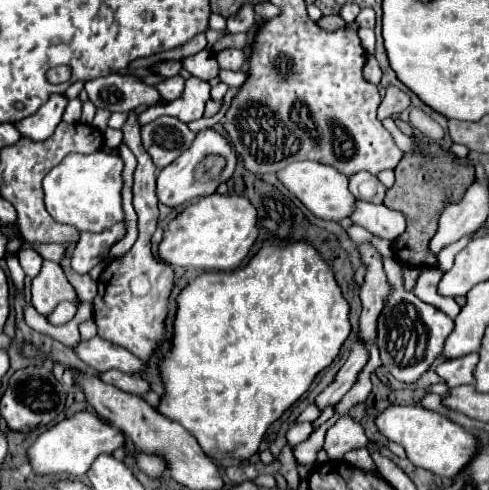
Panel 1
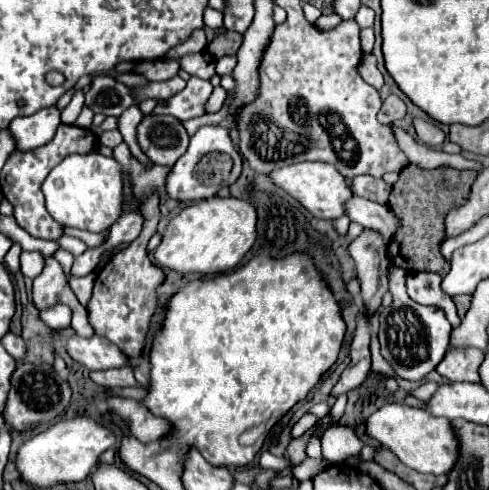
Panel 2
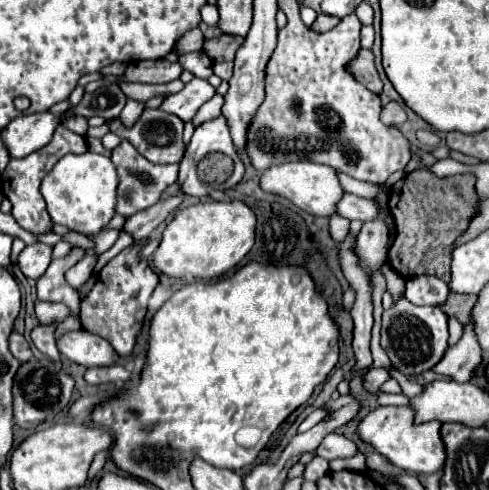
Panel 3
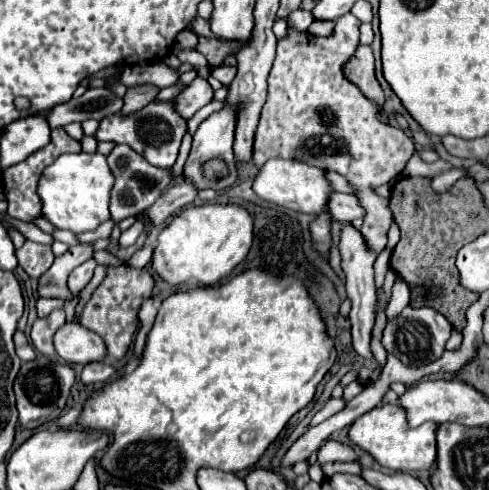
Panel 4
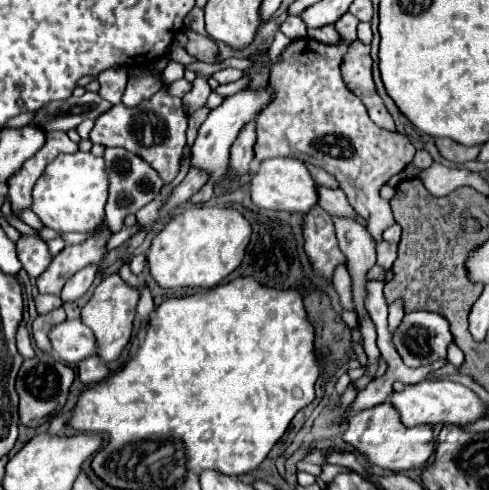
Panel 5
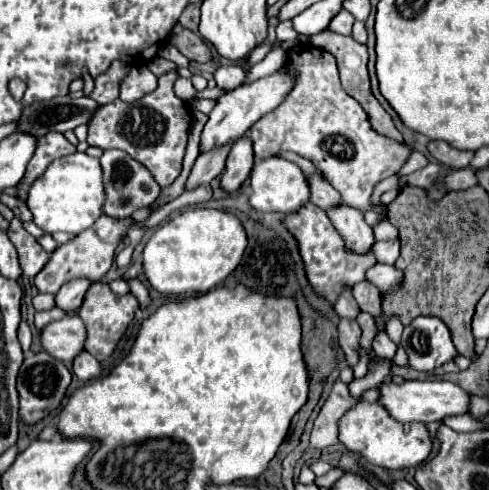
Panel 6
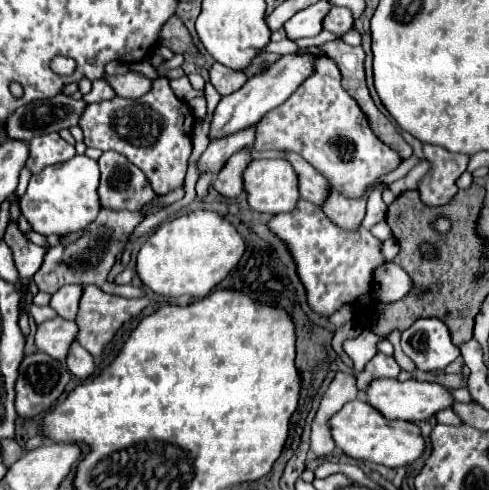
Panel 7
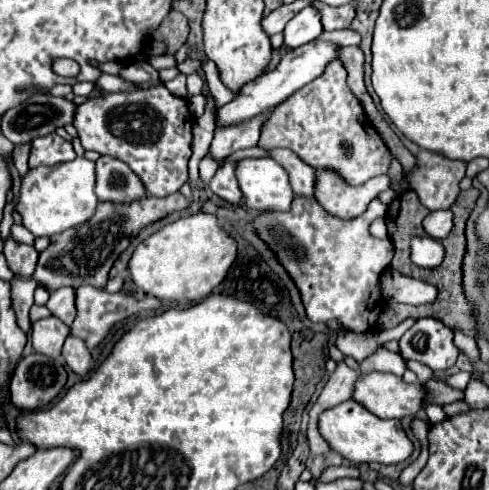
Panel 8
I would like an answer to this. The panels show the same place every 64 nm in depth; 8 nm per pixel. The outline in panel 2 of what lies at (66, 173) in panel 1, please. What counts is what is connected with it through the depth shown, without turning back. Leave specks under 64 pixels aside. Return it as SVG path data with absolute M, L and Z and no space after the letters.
M98 152L66 156L42 184L46 208L62 226L74 226L88 232L108 230L122 214L122 170L114 158Z

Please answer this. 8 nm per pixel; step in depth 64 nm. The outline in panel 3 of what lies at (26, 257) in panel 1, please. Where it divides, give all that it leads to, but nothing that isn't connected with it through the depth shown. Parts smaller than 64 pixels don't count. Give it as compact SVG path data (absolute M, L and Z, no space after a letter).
M30 244L18 256L18 266L26 278L40 278L52 260L52 246L46 244Z

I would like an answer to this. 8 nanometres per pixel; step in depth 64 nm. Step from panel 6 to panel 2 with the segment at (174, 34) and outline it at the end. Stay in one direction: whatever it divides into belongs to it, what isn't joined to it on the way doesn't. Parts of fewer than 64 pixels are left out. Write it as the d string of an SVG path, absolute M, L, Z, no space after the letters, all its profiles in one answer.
M222 32L218 34L208 46L206 50L214 56L214 58L222 58L222 56L230 56L236 54L238 48L242 44L242 34L238 32Z

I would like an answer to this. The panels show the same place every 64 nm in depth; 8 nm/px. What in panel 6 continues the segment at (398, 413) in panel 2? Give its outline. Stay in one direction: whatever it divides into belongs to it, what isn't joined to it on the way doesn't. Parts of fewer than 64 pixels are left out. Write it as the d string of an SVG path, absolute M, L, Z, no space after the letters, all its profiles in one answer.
M358 400L340 420L338 420L338 440L350 450L366 458L374 466L382 466L388 470L402 470L422 464L430 450L432 440L424 424L410 424L408 430L400 422L396 422L380 404L370 404L366 400Z

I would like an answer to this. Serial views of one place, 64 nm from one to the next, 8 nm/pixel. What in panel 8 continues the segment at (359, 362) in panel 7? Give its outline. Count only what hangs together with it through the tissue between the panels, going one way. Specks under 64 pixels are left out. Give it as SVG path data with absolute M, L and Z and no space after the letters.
M414 318L410 320L404 320L400 326L392 328L392 330L386 330L386 332L378 332L378 334L352 334L352 332L340 332L338 334L338 340L336 340L336 346L340 348L340 352L344 356L352 356L356 358L358 362L362 362L366 356L370 356L378 344L382 342L388 342L392 338L400 338L410 326L414 324Z

